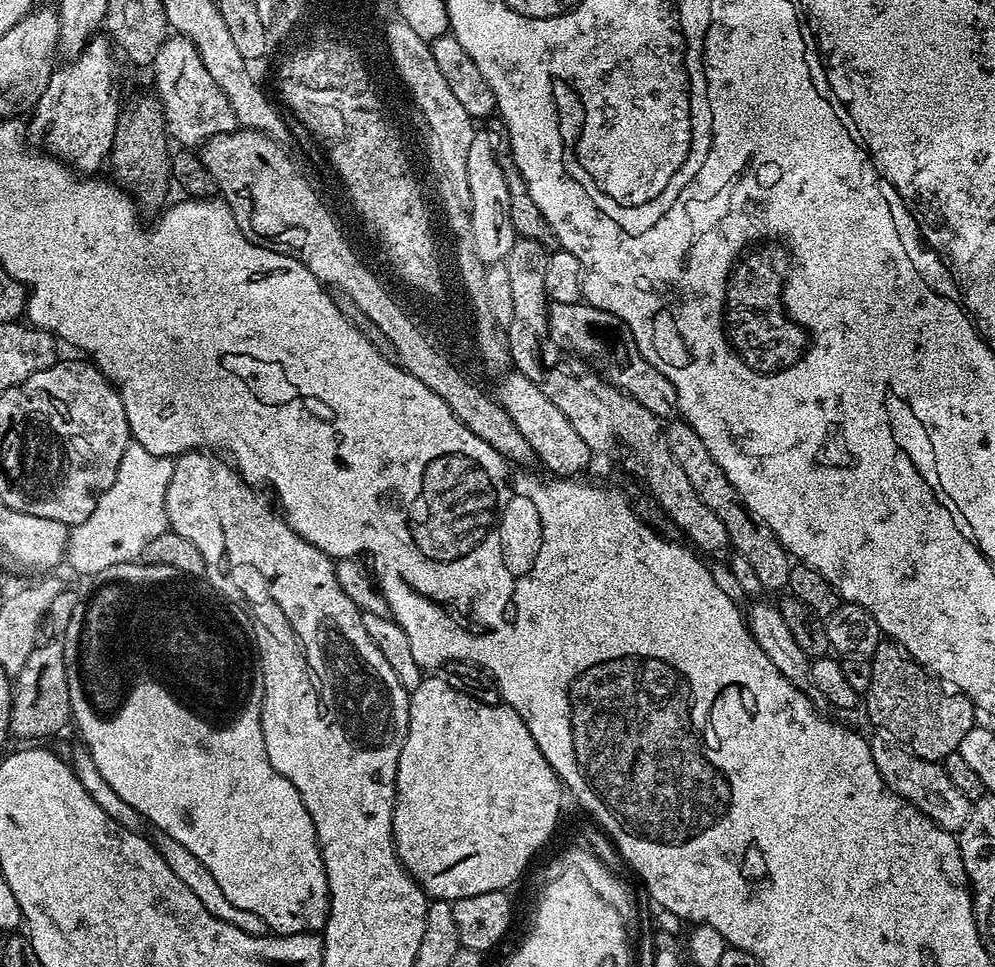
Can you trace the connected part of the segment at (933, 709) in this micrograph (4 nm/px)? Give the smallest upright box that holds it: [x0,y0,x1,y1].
[866,643,978,762]

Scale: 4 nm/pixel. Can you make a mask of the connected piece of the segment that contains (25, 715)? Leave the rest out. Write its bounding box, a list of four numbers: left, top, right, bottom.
[12,642,74,742]

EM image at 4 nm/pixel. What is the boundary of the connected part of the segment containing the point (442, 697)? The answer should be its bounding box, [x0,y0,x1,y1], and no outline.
[392,674,562,900]

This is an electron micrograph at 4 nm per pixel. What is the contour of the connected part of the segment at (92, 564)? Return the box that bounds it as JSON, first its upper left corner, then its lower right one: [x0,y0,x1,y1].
[67,441,174,576]

